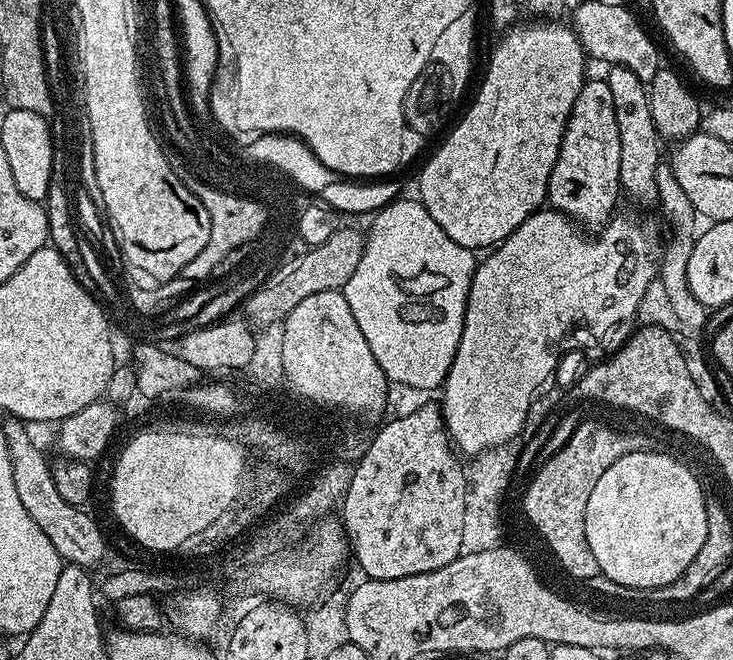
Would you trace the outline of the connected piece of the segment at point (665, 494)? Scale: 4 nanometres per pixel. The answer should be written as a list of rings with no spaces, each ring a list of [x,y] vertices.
[[[667,451],[635,452],[618,458],[618,462],[614,462],[614,466],[610,466],[610,470],[606,470],[606,474],[602,474],[602,478],[598,478],[598,486],[594,486],[594,490],[590,494],[590,502],[586,502],[586,541],[589,542],[590,549],[594,552],[594,558],[597,559],[600,567],[599,575],[605,581],[622,588],[658,588],[674,582],[686,570],[686,566],[690,566],[690,562],[694,562],[698,550],[702,550],[702,542],[706,542],[707,521],[704,491],[695,474],[681,460],[676,459]]]

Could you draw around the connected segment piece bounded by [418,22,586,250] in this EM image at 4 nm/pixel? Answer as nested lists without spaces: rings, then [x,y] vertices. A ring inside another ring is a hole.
[[[520,22],[505,31],[508,33],[497,42],[488,60],[484,81],[472,105],[456,125],[451,125],[452,133],[437,146],[436,153],[420,172],[420,203],[458,246],[473,250],[491,250],[499,246],[530,218],[530,214],[539,212],[548,199],[548,183],[558,158],[564,127],[586,79],[586,53],[567,23],[532,23],[536,24]]]

